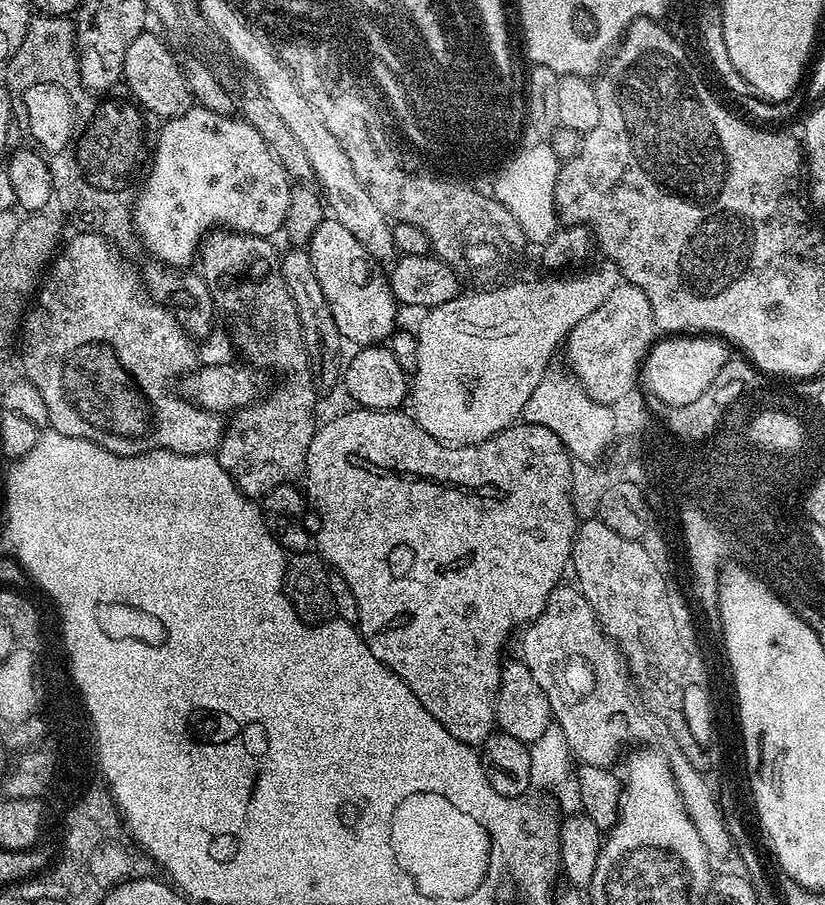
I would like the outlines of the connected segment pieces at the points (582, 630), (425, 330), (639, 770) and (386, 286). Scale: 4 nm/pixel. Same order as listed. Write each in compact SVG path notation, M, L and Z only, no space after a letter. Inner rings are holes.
M558 586L552 591L544 613L523 629L524 641L520 644L524 651L522 662L530 670L530 674L534 674L534 682L542 686L552 707L555 723L566 734L568 747L573 755L577 755L583 764L599 768L611 767L615 765L614 762L624 746L645 738L648 730L650 732L650 724L630 693L621 655L608 644L607 636L600 629L590 602L586 602L579 587L564 587Z
M605 264L606 266L588 272L580 272L578 274L570 274L568 276L560 276L564 274L554 274L552 278L542 278L540 280L532 280L530 282L516 282L508 286L494 288L492 290L484 290L476 294L461 294L450 302L439 304L438 307L429 309L426 318L419 324L415 333L416 339L416 363L414 369L418 371L418 382L416 382L416 408L411 412L420 426L428 434L441 443L451 443L459 446L462 444L478 445L482 441L488 440L495 433L508 428L509 425L515 423L517 418L523 413L526 402L529 401L530 395L538 386L538 382L549 371L549 362L557 350L558 346L563 345L567 336L574 326L586 318L586 315L593 313L613 293L618 284L621 283L622 277L615 265Z
M636 752L628 760L628 780L626 776L626 795L622 800L622 811L620 813L620 819L611 833L612 840L616 844L632 843L632 846L641 840L641 845L648 846L653 842L652 840L666 840L671 841L670 846L682 846L682 850L688 850L688 856L682 858L688 858L686 860L686 866L690 866L694 872L702 872L702 874L710 874L710 855L699 838L699 832L695 829L694 822L687 815L684 810L683 798L680 795L679 788L675 782L675 776L672 773L671 766L669 764L669 757L661 754L659 756L656 752Z
M326 218L314 230L310 241L310 255L314 274L318 274L318 283L322 286L322 294L326 294L326 302L330 302L330 314L334 314L334 322L338 326L341 337L355 346L376 346L384 340L392 331L398 328L398 305L392 297L392 286L389 277L381 265L373 258L366 246L354 238L349 230L342 226L334 218Z

